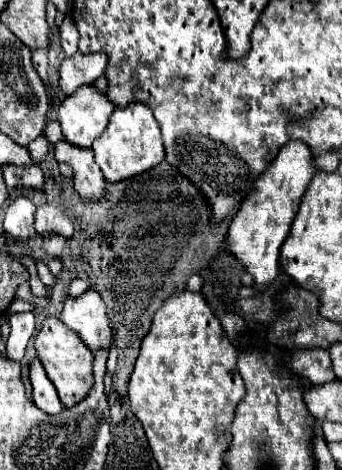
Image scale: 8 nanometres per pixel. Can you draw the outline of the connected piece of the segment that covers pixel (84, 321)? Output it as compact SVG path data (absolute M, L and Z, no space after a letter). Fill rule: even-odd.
M88 289L78 299L68 297L64 301L60 319L80 335L80 339L86 343L86 347L94 355L102 349L104 351L112 349L114 335L112 335L108 313L106 313L106 305L94 289Z

